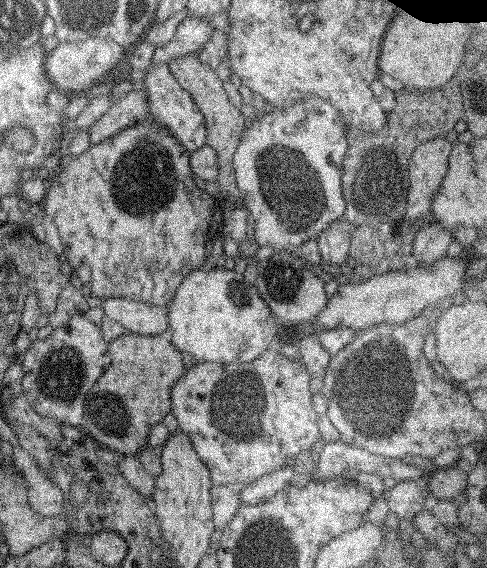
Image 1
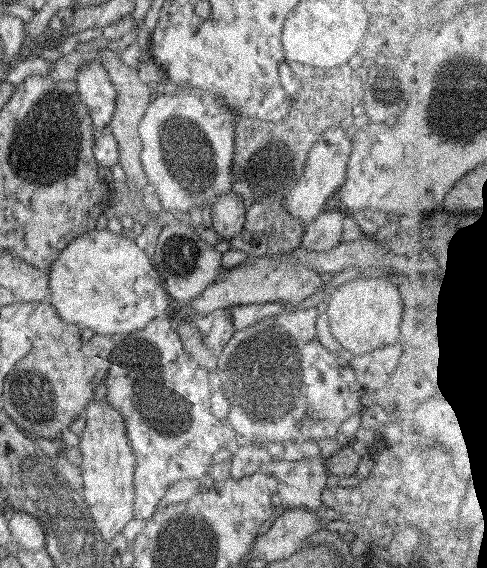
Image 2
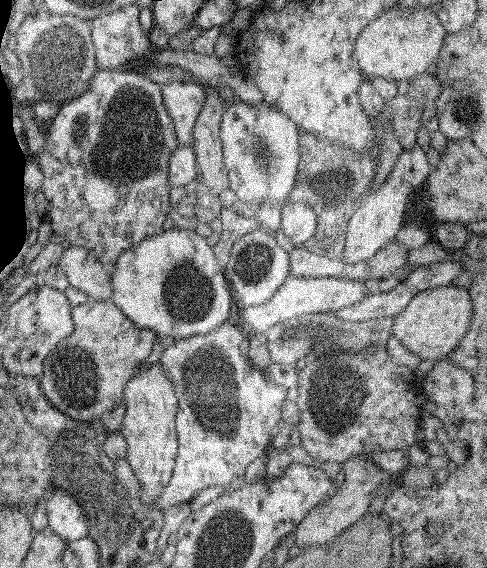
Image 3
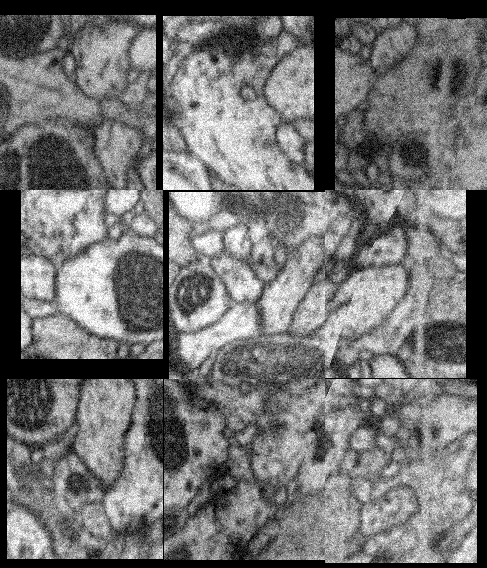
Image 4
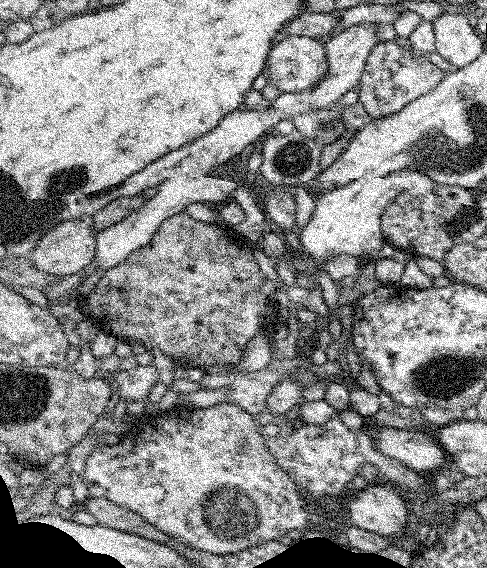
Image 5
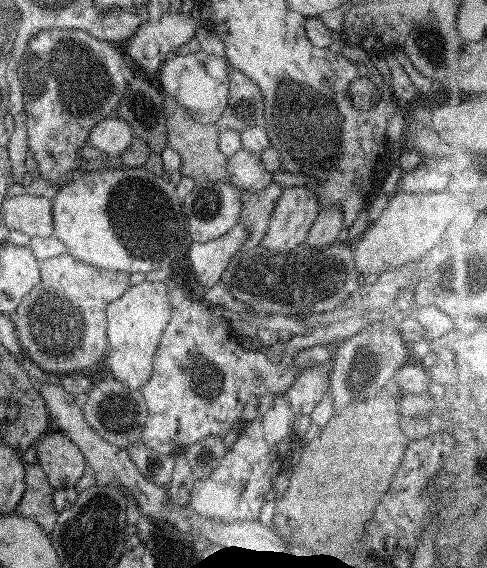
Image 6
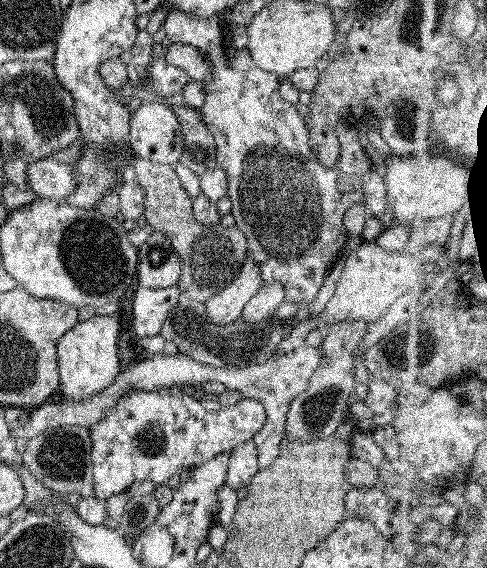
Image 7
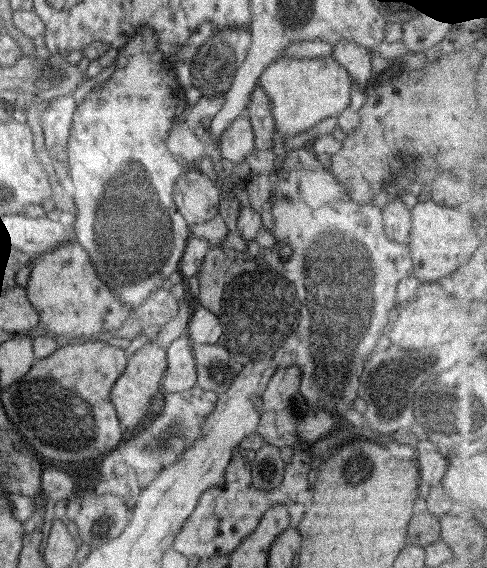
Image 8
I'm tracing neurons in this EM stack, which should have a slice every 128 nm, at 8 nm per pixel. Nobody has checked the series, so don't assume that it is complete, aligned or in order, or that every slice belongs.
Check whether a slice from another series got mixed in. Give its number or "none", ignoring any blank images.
5

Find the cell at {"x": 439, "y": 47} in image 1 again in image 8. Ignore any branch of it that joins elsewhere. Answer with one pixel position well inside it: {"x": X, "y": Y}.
{"x": 303, "y": 92}

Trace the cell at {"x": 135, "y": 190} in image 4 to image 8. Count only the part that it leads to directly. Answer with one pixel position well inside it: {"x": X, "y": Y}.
{"x": 34, "y": 236}

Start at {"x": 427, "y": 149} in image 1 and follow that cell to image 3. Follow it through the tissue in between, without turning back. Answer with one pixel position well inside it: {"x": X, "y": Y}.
{"x": 375, "y": 224}

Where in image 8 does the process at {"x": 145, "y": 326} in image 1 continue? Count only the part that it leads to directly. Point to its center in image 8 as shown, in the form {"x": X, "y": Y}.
{"x": 12, "y": 311}

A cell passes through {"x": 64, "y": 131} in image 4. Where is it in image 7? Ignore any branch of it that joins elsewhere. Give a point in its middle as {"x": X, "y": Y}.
{"x": 34, "y": 117}

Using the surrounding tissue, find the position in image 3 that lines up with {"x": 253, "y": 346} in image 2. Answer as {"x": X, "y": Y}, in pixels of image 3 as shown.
{"x": 327, "y": 352}

